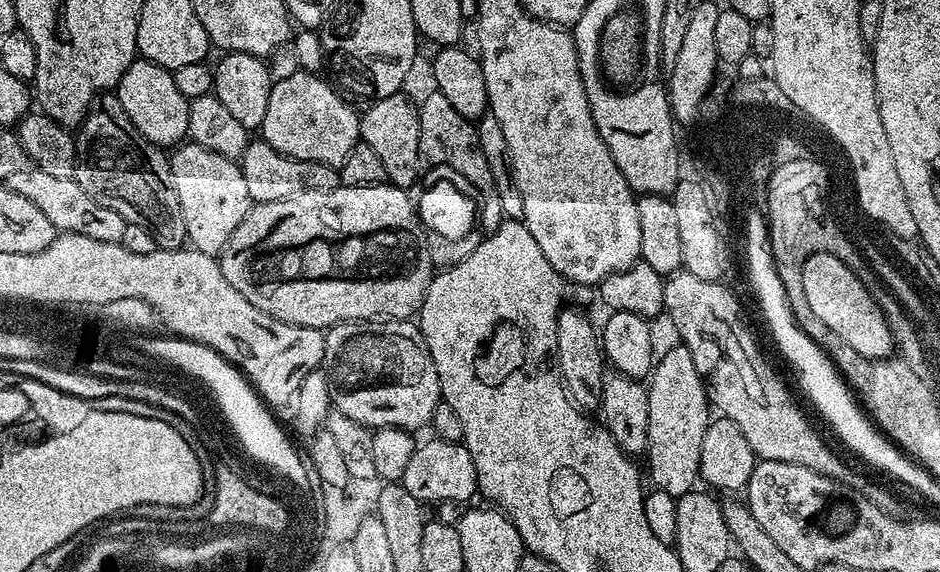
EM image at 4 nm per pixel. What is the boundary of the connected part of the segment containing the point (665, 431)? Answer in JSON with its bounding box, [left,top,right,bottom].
[646,342,710,498]

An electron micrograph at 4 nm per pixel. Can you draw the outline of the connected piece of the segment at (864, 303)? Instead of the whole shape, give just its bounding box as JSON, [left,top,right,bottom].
[802,254,894,360]

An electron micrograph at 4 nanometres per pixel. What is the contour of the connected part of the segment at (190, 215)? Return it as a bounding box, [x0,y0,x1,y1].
[170,142,253,257]

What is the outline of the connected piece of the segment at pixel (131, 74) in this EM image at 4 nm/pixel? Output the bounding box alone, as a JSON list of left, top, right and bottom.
[114,58,190,150]

